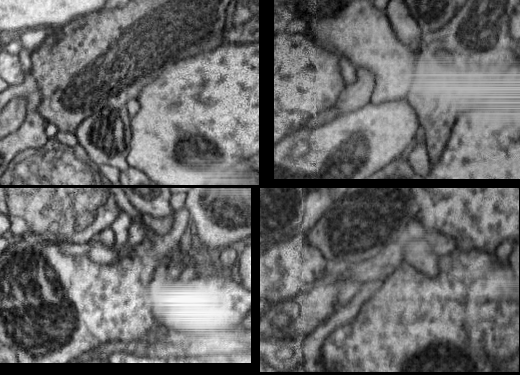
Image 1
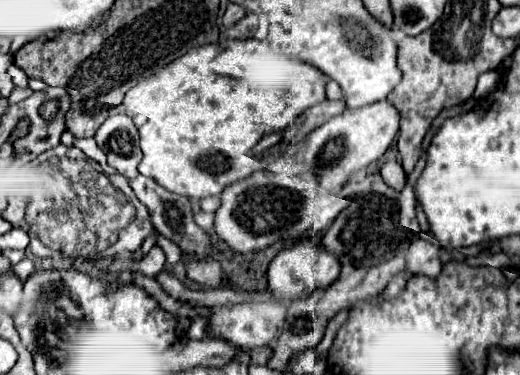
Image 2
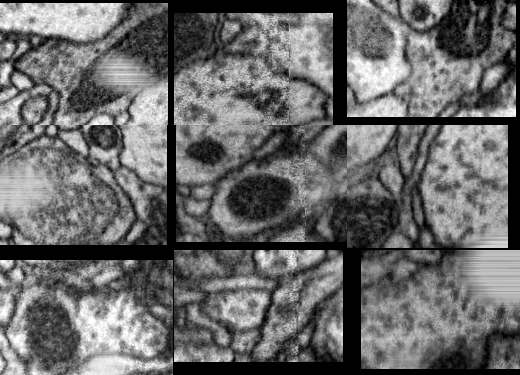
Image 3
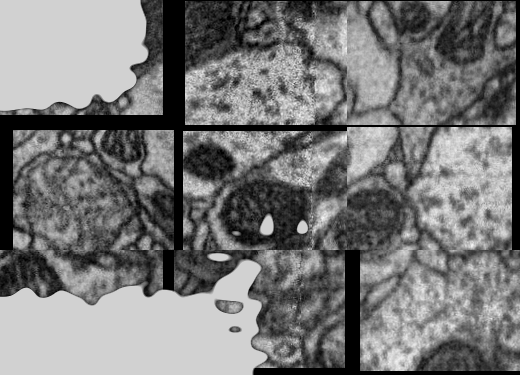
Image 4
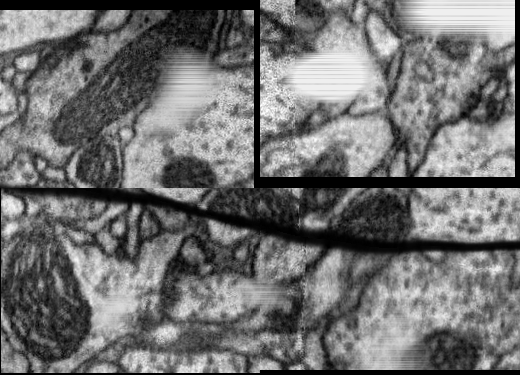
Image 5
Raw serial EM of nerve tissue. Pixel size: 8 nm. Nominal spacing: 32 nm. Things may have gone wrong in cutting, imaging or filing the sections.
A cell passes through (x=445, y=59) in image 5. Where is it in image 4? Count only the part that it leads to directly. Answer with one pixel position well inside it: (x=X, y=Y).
(x=444, y=74)

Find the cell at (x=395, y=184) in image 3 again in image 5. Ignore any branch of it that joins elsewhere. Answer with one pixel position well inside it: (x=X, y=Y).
(x=398, y=171)

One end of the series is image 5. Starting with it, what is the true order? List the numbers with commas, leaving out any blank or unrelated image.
5, 1, 4, 2, 3

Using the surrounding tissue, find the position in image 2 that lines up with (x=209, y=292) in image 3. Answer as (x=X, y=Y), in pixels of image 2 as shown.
(x=225, y=308)

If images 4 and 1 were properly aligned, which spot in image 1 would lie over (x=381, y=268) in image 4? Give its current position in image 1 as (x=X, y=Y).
(x=367, y=270)

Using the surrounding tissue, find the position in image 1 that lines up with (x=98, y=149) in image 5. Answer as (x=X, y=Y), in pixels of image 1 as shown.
(x=107, y=117)

